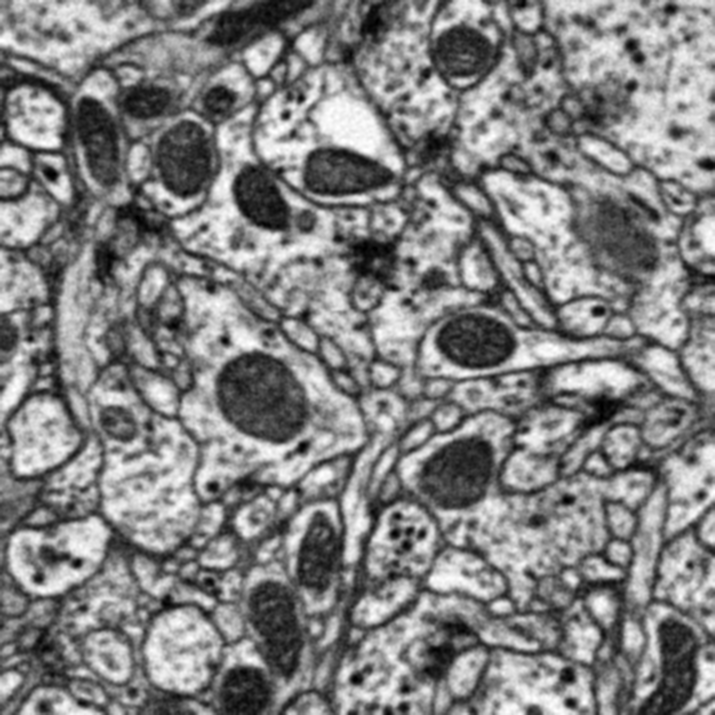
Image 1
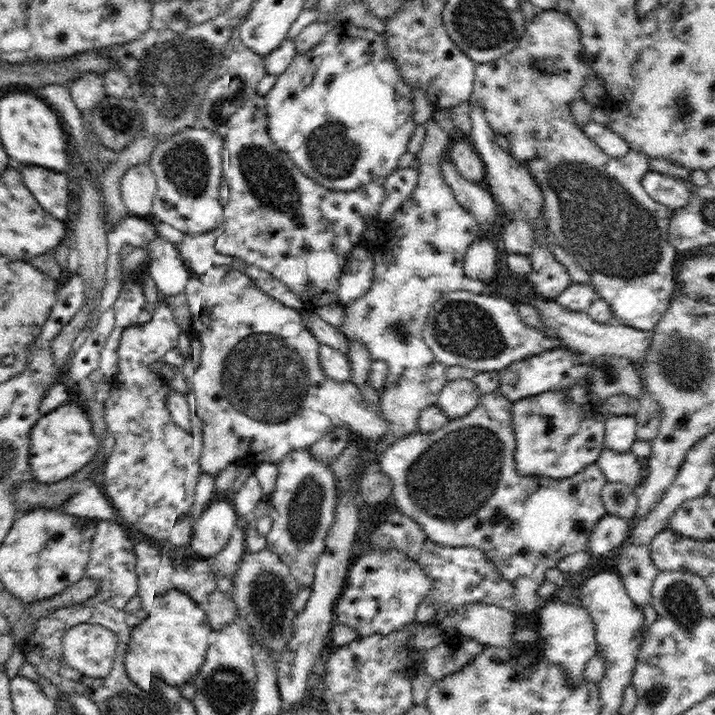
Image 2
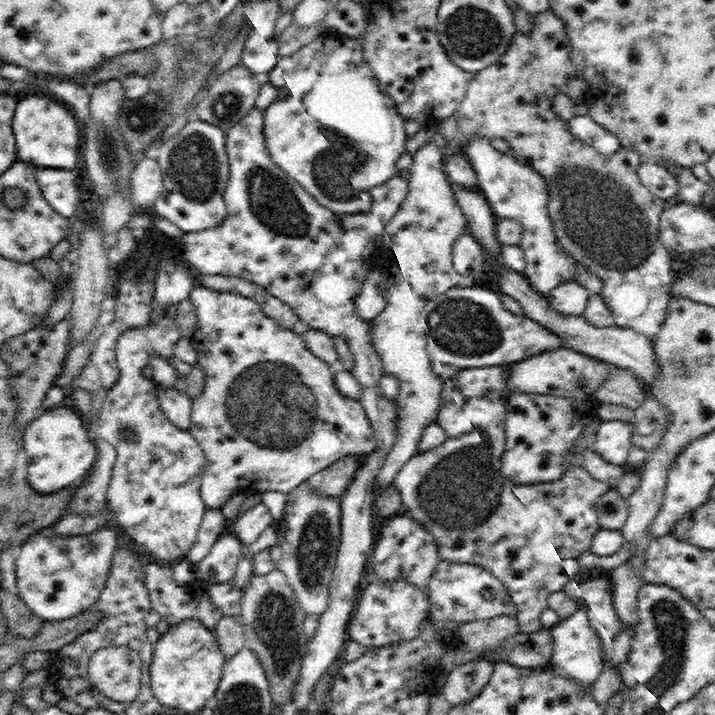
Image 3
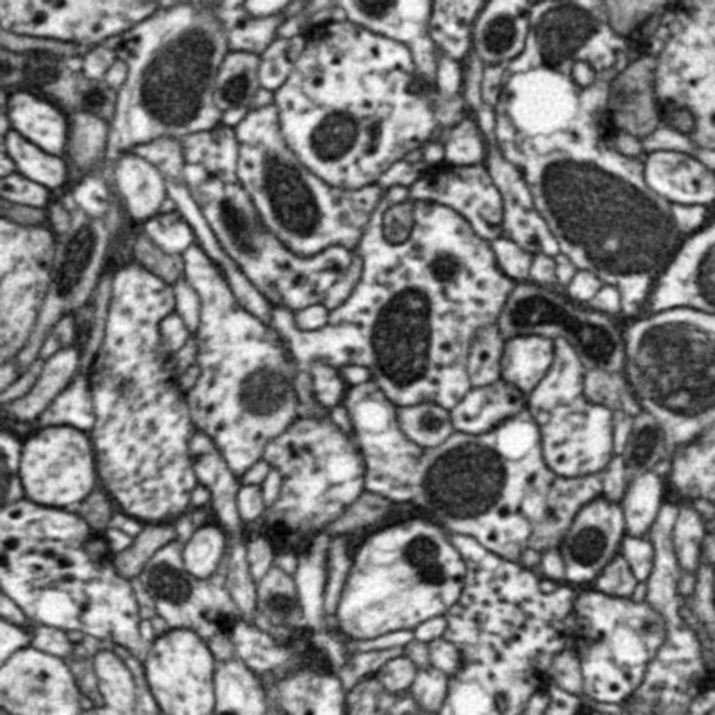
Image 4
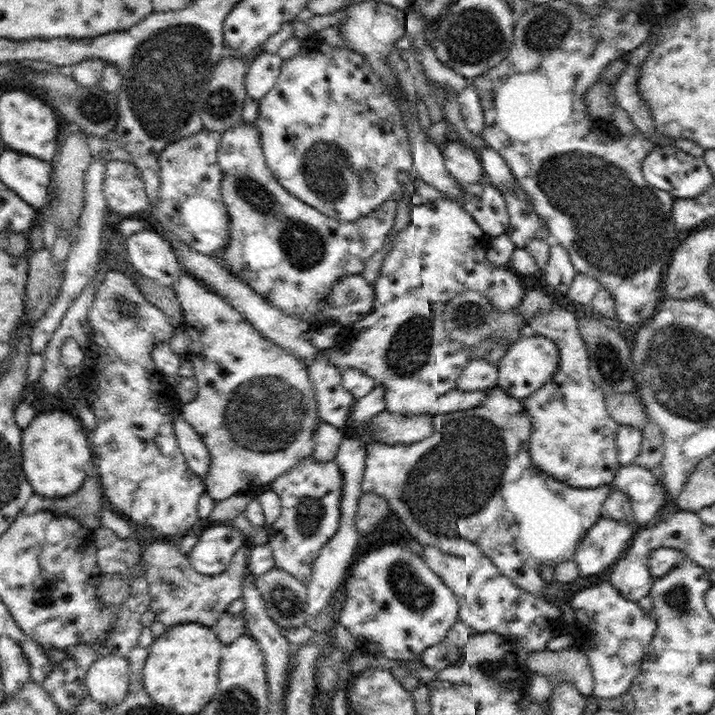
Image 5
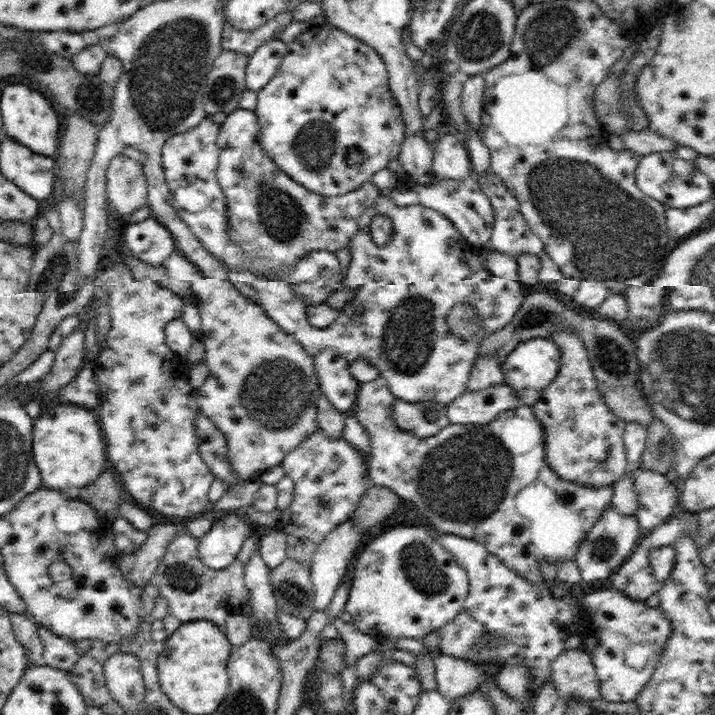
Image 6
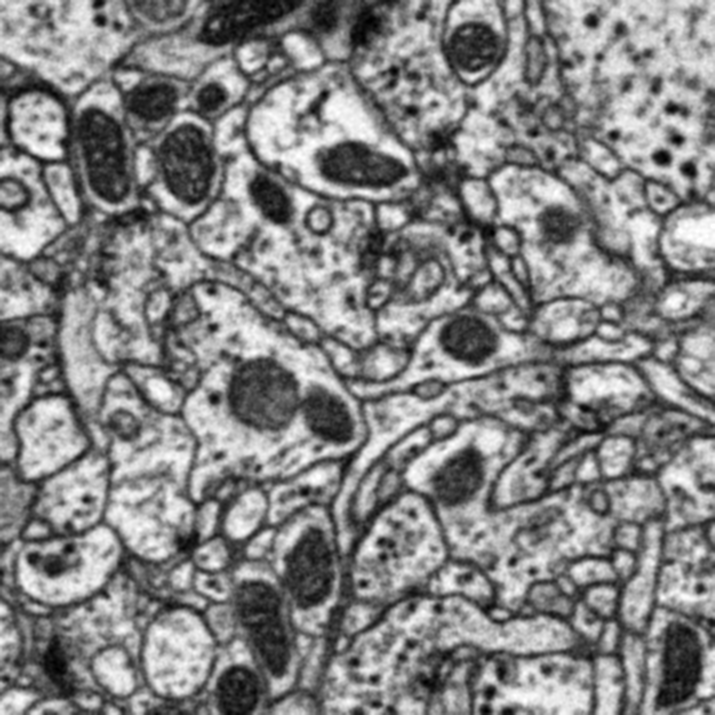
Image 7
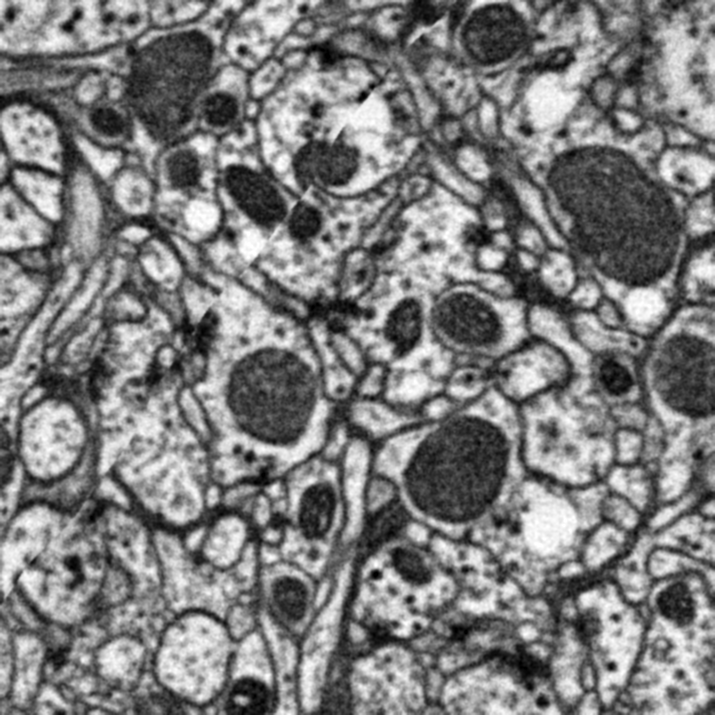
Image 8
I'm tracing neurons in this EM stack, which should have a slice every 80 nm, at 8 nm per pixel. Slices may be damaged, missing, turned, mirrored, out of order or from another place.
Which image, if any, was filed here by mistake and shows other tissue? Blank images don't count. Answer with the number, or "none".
none

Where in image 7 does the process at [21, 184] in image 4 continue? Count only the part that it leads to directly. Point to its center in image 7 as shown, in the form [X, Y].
[22, 233]

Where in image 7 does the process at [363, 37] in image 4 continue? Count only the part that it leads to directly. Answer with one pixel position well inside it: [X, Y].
[319, 129]

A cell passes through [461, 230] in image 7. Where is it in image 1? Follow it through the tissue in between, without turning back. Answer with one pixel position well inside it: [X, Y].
[481, 277]

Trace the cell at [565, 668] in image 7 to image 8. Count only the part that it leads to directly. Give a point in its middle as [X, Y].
[503, 698]

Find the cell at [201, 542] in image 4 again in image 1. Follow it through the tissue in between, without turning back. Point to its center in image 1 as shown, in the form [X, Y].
[220, 555]

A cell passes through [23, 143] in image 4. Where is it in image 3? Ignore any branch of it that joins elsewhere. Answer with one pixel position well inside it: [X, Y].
[59, 187]

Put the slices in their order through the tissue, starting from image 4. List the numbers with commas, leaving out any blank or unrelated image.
4, 6, 5, 8, 2, 3, 1, 7

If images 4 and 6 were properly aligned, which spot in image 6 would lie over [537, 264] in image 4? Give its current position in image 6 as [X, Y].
[525, 269]

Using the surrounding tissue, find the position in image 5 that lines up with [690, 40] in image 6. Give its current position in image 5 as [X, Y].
[698, 32]

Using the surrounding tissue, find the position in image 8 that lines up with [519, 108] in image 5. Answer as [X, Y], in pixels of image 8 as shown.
[537, 100]

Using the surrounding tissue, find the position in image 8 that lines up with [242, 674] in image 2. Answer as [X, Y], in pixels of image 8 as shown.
[262, 680]

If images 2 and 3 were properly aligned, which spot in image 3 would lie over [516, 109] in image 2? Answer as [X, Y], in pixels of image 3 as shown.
[510, 111]

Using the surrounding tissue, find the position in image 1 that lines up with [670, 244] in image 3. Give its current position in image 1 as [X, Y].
[693, 258]

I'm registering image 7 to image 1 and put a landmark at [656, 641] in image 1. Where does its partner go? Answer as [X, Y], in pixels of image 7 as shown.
[657, 637]

